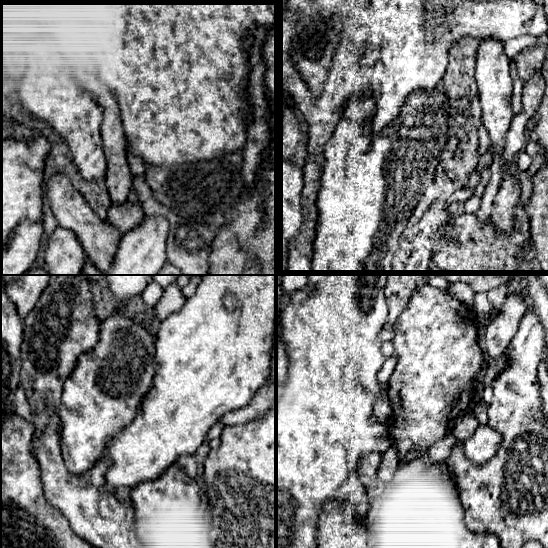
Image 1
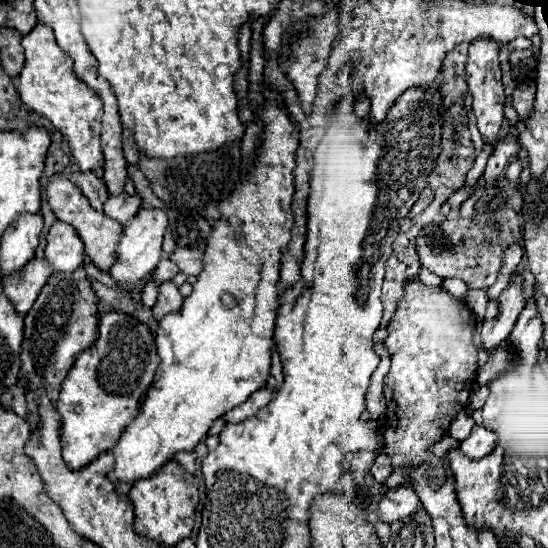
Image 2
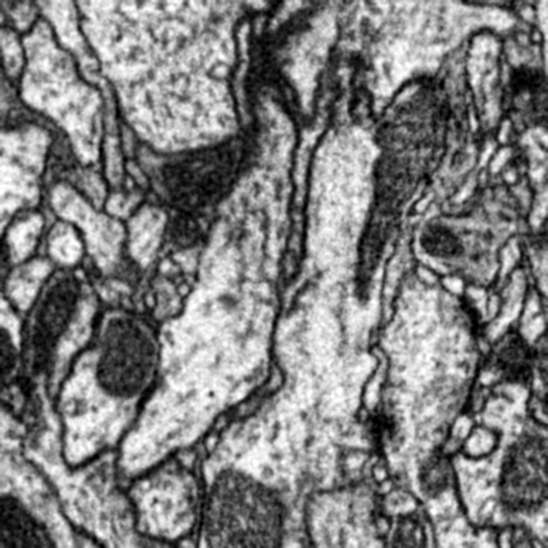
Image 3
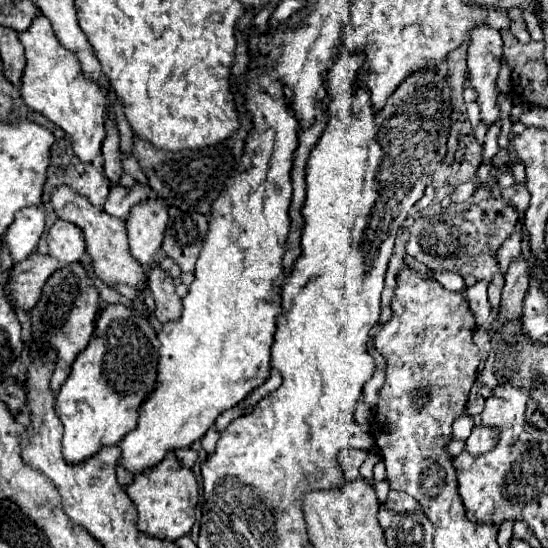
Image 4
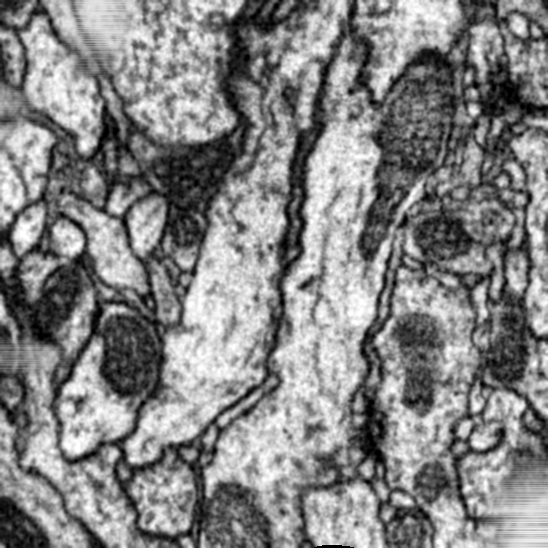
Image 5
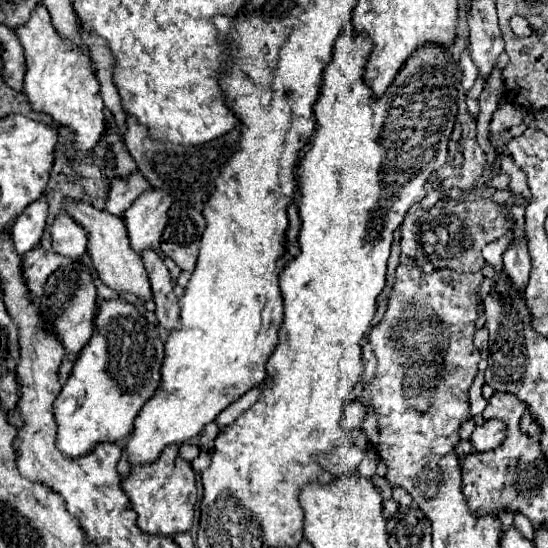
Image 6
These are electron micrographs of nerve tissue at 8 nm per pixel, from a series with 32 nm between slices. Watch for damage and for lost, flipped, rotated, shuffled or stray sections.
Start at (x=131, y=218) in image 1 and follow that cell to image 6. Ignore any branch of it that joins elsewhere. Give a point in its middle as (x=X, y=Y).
(x=123, y=192)

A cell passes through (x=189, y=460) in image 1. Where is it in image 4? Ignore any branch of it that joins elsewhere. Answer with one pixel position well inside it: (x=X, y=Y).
(x=188, y=456)

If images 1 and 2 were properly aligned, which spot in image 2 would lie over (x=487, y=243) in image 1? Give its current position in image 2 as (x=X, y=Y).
(x=479, y=248)

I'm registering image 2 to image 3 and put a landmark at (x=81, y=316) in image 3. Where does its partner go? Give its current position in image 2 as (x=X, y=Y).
(x=81, y=316)

